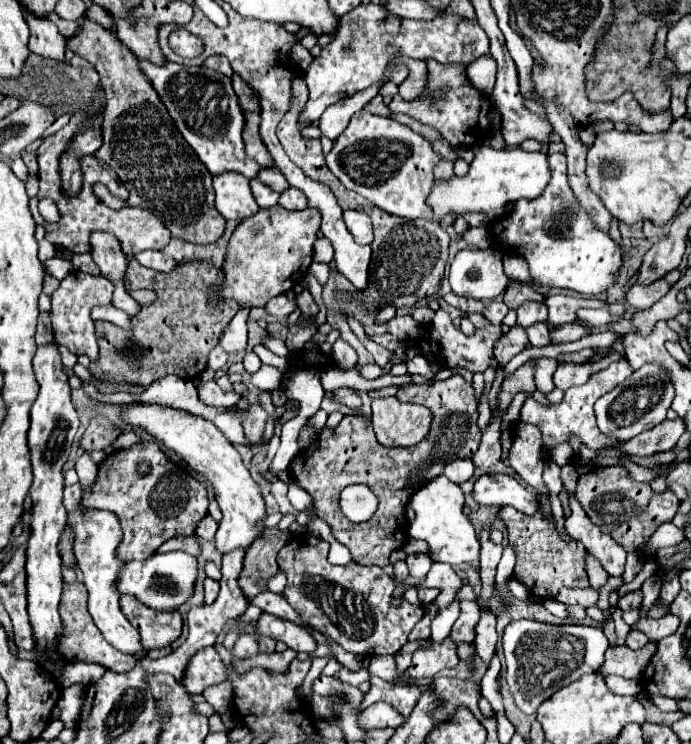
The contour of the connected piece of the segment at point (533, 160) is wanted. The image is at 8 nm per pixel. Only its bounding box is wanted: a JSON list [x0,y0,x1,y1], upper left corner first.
[429,142,549,222]

